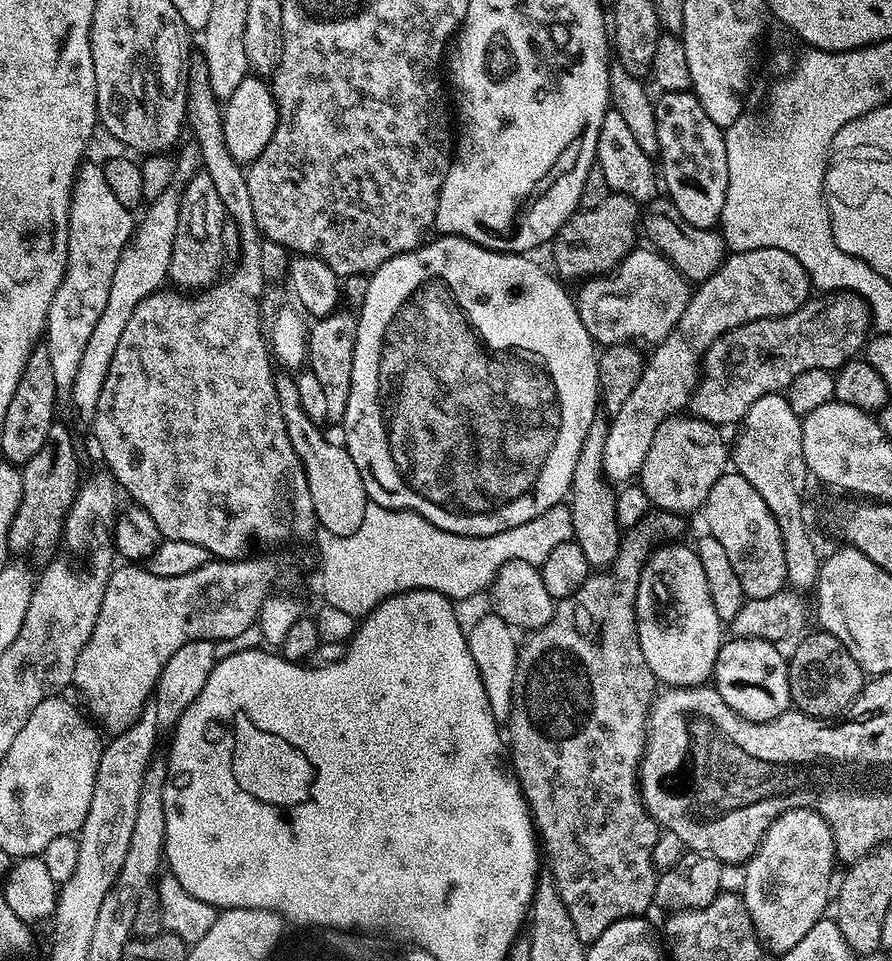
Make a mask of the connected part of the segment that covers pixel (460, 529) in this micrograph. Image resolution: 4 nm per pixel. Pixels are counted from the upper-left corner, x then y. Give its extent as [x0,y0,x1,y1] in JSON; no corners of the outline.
[343,235,601,536]

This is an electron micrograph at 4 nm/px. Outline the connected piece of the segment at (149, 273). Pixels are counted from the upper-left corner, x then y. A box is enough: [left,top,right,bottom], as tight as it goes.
[72,184,184,421]

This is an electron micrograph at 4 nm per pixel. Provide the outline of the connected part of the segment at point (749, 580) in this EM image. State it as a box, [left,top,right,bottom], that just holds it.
[702,470,788,599]

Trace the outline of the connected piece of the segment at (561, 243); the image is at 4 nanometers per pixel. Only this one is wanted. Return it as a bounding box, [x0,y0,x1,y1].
[551,193,639,280]

